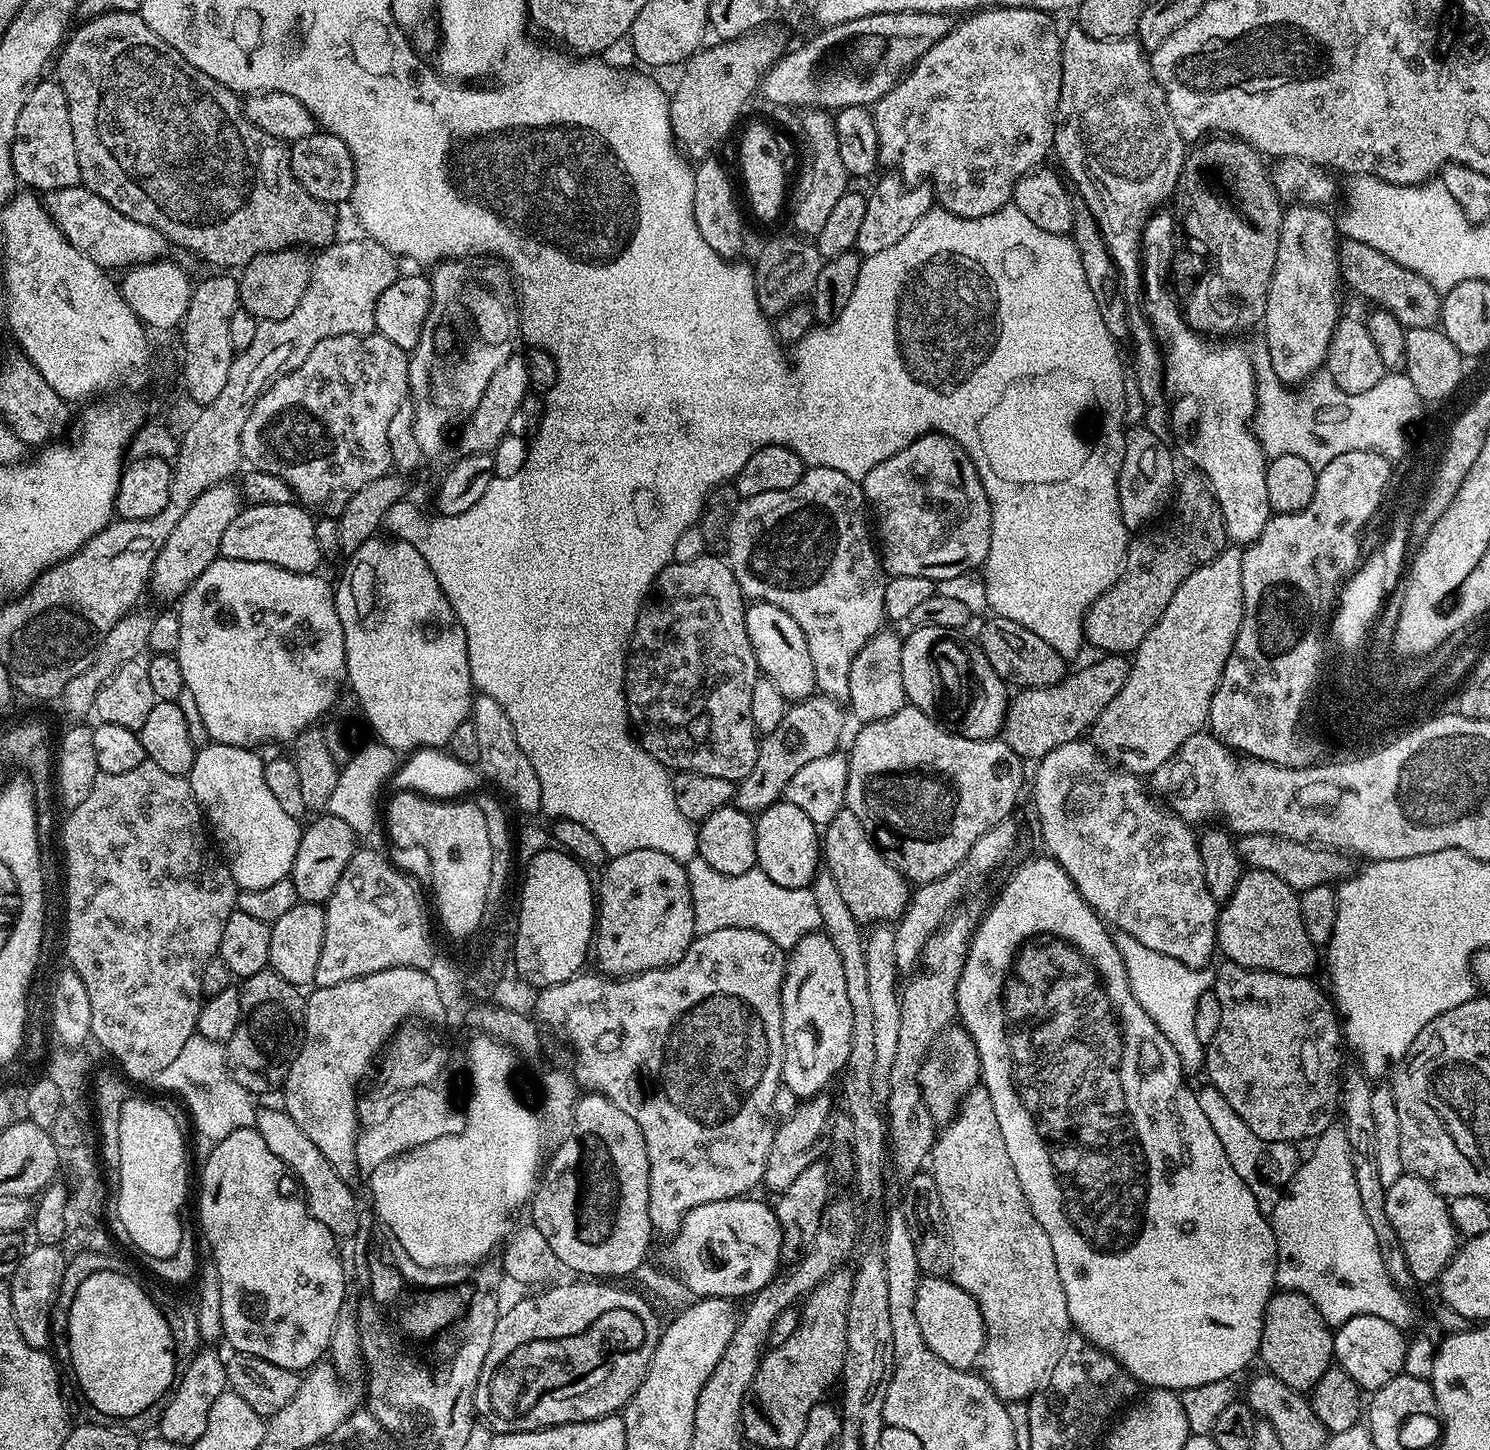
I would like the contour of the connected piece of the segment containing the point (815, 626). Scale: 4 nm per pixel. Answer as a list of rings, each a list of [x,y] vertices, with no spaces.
[[[809,467],[790,490],[741,499],[728,531],[726,559],[745,597],[752,602],[773,604],[786,610],[786,614],[802,626],[806,646],[810,646],[810,662],[814,662],[819,695],[837,702],[847,701],[850,694],[850,666],[854,658],[871,645],[868,643],[872,635],[886,624],[886,573],[877,549],[876,552],[872,549],[874,536],[868,533],[868,520],[870,524],[864,489],[857,481],[842,474],[842,470]]]

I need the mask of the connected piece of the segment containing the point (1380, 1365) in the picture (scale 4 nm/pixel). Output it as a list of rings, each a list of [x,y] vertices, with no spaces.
[[[1355,1316],[1335,1329],[1332,1354],[1338,1367],[1350,1374],[1360,1389],[1371,1394],[1403,1373],[1408,1341],[1409,1337],[1386,1318]]]

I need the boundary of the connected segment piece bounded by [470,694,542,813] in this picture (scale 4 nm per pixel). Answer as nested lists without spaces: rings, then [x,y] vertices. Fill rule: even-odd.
[[[480,694],[472,701],[470,719],[478,730],[479,767],[483,775],[487,779],[489,776],[502,791],[510,794],[518,811],[539,813],[542,786],[538,786],[538,774],[534,774],[534,766],[530,766],[530,758],[522,754],[522,746],[518,746],[518,738],[514,738],[514,726],[510,726],[510,718],[506,718],[506,710],[502,710],[502,706],[494,702],[494,698]]]

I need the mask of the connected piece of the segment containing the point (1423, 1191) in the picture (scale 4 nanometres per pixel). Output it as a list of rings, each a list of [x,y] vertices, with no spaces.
[[[1405,1174],[1398,1178],[1384,1193],[1386,1198],[1386,1218],[1398,1234],[1398,1242],[1408,1259],[1408,1269],[1413,1281],[1418,1285],[1439,1281],[1441,1274],[1458,1247],[1458,1233],[1448,1213],[1448,1200],[1422,1178]]]

